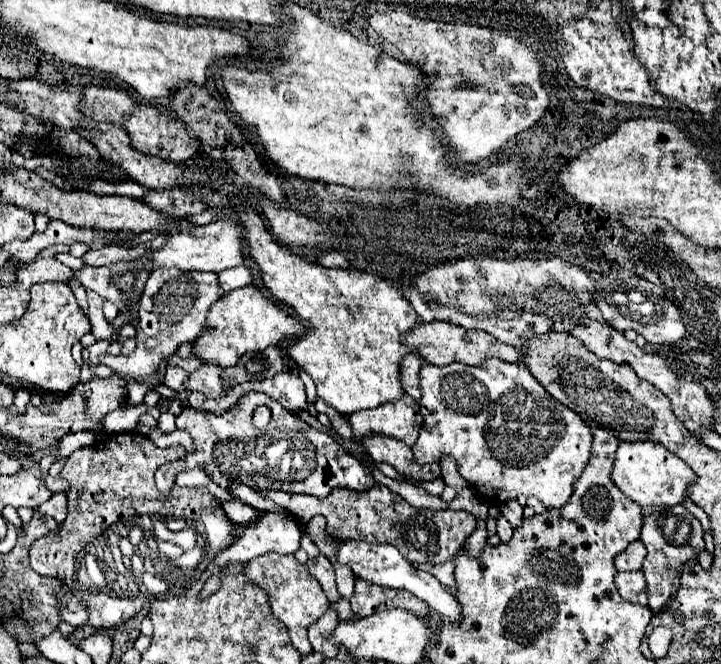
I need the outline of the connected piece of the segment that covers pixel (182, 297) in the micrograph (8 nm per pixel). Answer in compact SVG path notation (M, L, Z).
M160 267L152 271L138 307L140 325L136 327L136 349L130 355L102 355L100 363L112 367L118 375L146 377L154 373L160 361L174 353L174 347L182 345L184 341L198 339L204 333L206 315L222 295L224 291L220 287L218 273L178 271L176 267Z

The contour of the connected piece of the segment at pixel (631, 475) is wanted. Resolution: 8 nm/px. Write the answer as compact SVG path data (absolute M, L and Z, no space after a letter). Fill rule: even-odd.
M632 441L620 443L616 451L616 461L612 469L612 481L620 487L620 491L636 501L640 507L674 507L688 497L688 487L694 485L698 475L682 463L674 453L666 451L666 447L650 441Z

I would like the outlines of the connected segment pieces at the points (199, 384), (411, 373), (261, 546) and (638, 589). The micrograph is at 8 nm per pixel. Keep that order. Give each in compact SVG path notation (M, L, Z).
M206 363L196 373L190 373L190 379L186 383L188 391L200 391L210 399L224 397L228 393L228 387L224 385L224 369L220 365Z
M418 353L408 355L408 359L404 359L402 363L402 387L406 387L406 393L412 399L420 399L422 391L420 391L420 369L422 365L426 365L428 361L422 359Z
M262 513L260 519L246 527L242 535L216 555L214 563L226 567L228 563L248 561L269 552L295 554L300 549L300 527L294 519L280 513Z
M628 571L628 573L618 573L614 579L618 593L622 595L622 599L630 601L630 603L638 603L638 605L648 605L648 597L646 597L646 577L642 575L642 571Z

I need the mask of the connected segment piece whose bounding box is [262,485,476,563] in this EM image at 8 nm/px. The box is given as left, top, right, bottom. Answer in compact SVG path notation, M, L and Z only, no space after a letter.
M374 485L370 491L332 489L324 499L284 491L264 491L262 495L288 509L300 521L324 515L328 521L326 531L338 541L360 539L368 543L394 543L410 563L444 563L448 557L456 557L462 549L462 541L466 541L476 529L476 519L470 513L418 509L382 485Z

